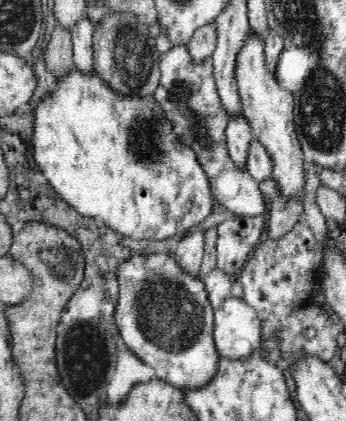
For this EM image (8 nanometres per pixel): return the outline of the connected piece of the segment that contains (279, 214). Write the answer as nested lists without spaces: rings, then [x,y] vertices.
[[[276,196],[271,202],[269,220],[267,220],[268,239],[281,239],[297,223],[303,221],[304,205],[301,202],[288,202],[288,199]]]

